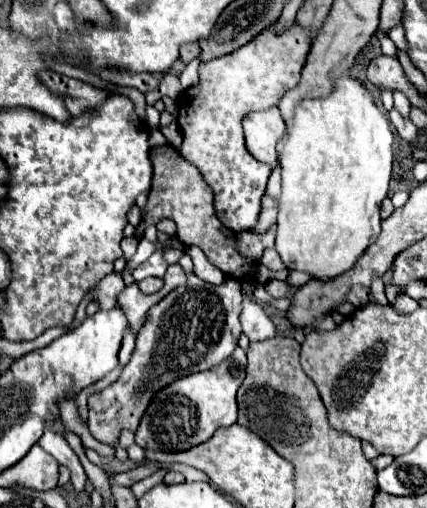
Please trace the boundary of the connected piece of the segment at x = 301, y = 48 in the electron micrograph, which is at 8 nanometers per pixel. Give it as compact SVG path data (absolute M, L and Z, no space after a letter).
M292 25L282 35L276 35L276 27L270 27L238 51L202 63L200 83L186 89L178 99L178 125L184 137L180 153L200 169L214 191L216 215L236 233L258 225L260 199L272 171L248 153L240 121L252 111L278 105L280 97L298 85L308 51L310 37L306 29Z

